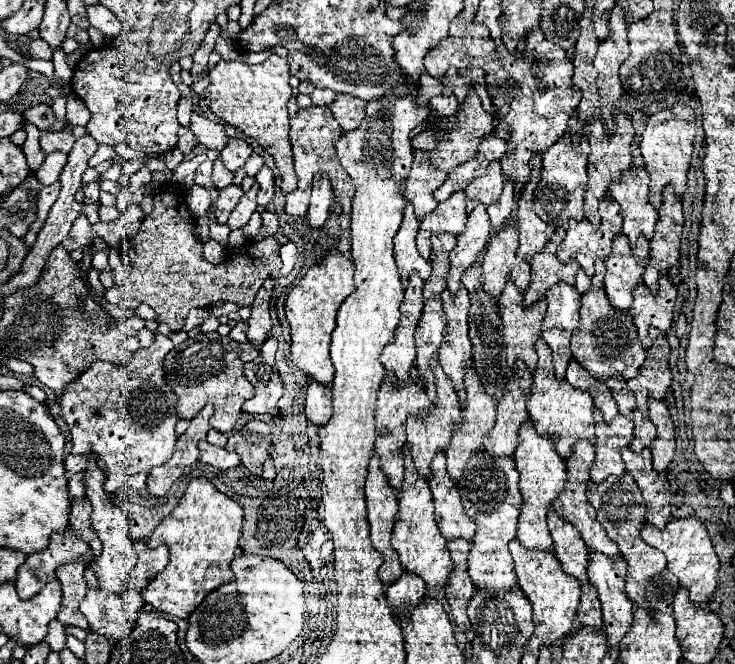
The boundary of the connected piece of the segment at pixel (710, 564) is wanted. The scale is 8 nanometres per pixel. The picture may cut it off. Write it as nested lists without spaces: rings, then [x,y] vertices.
[[[687,516],[687,518],[673,518],[667,522],[667,526],[663,530],[657,530],[649,524],[643,526],[641,530],[641,538],[661,550],[665,554],[667,559],[667,568],[679,576],[679,582],[681,586],[689,588],[689,596],[691,596],[691,602],[697,604],[697,606],[707,606],[711,594],[715,592],[715,586],[717,586],[717,572],[719,572],[719,558],[713,550],[713,544],[711,544],[711,538],[707,534],[707,528],[705,524],[695,518],[695,516]]]

